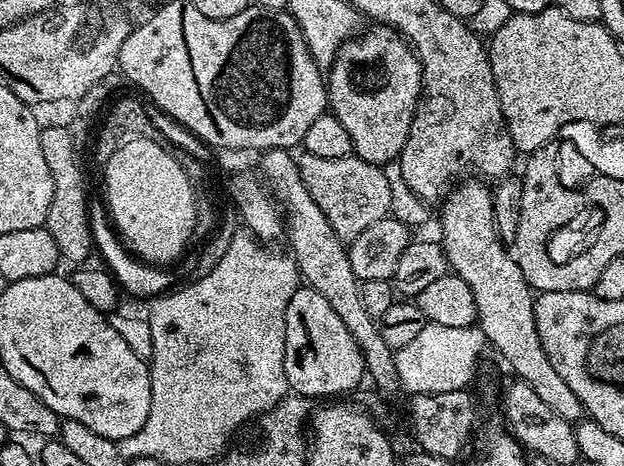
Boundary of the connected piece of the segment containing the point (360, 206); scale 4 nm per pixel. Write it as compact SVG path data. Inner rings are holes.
M303 151L301 155L297 161L304 186L308 194L312 194L316 206L324 210L328 222L332 222L332 230L336 230L343 242L354 240L356 234L391 215L394 192L379 165L369 164L353 154L344 158L320 158L320 154Z

